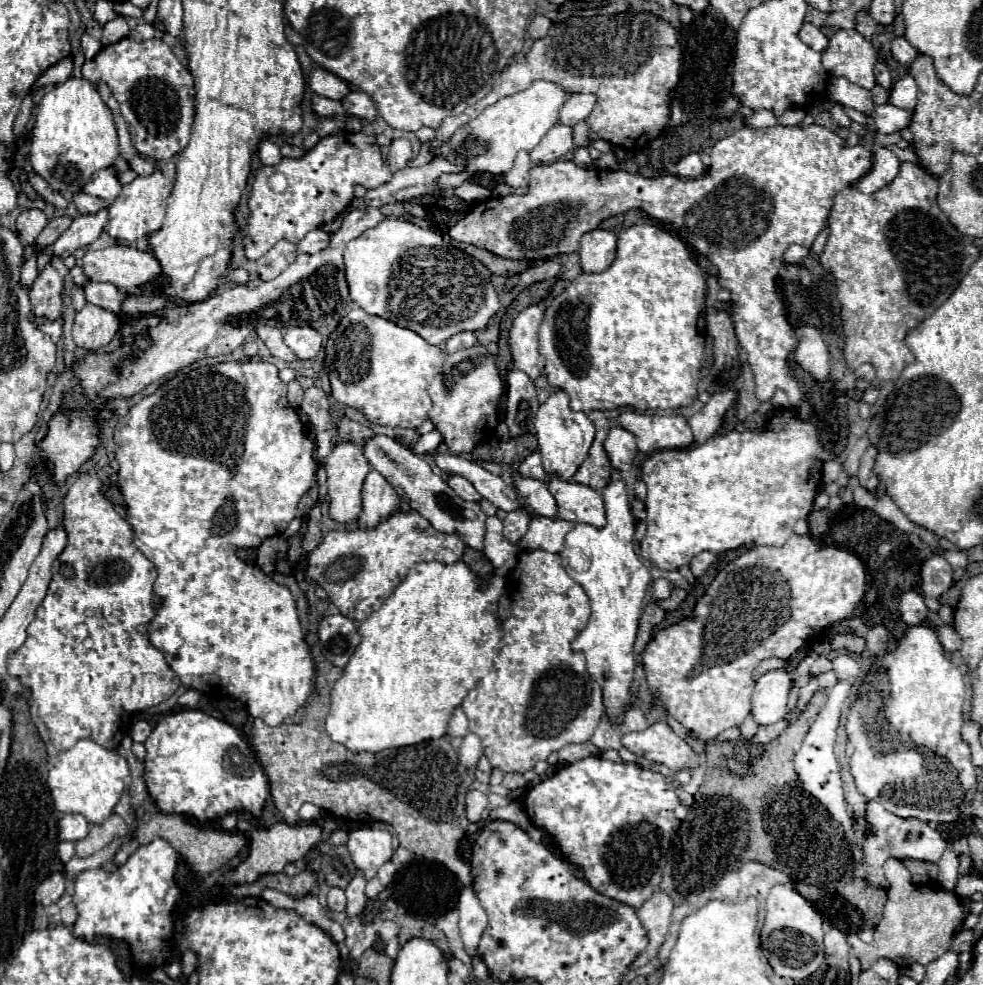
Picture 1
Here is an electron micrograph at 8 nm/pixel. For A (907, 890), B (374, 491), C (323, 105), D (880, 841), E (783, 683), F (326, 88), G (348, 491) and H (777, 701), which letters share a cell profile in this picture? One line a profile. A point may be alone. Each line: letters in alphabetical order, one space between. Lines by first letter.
A
B
C
D
E H
F
G

